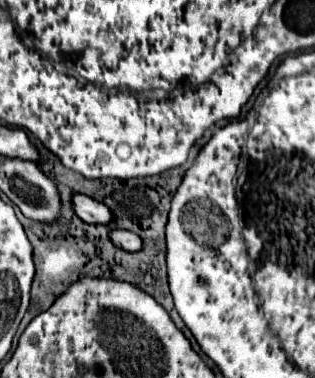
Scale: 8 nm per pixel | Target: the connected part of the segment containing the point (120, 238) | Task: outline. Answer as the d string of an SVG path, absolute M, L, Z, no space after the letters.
M114 230L114 232L110 232L110 238L112 238L112 242L118 248L122 248L126 252L138 252L138 250L142 250L142 238L138 234L134 234L134 232Z

